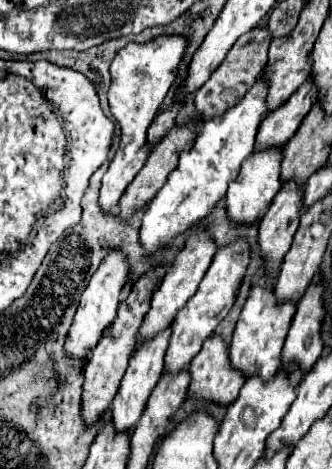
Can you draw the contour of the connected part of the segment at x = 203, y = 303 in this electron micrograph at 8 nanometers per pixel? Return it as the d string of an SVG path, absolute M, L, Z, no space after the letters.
M244 240L228 244L226 248L216 252L206 276L202 278L202 282L198 286L198 292L186 302L186 306L178 312L176 320L170 326L172 336L170 336L166 356L164 356L164 372L178 374L178 372L186 370L190 366L192 358L200 352L204 340L216 330L216 326L222 322L222 318L230 312L234 298L236 298L236 290L246 272L246 266L248 266L248 258L250 258L250 250Z

